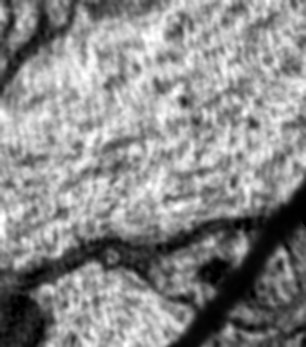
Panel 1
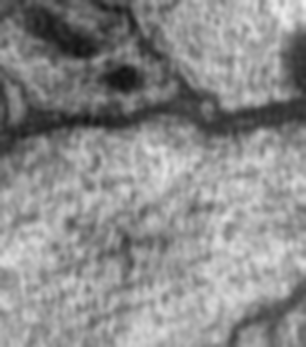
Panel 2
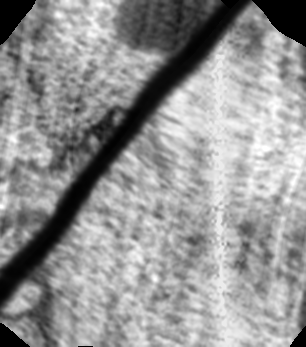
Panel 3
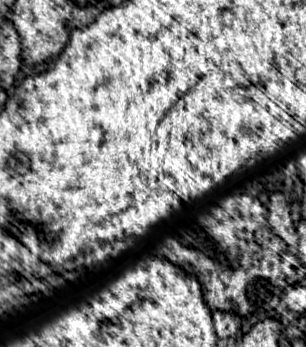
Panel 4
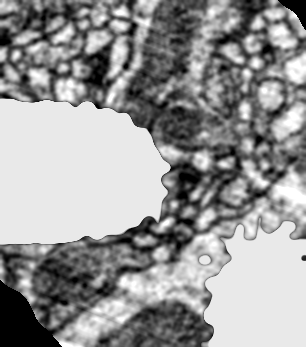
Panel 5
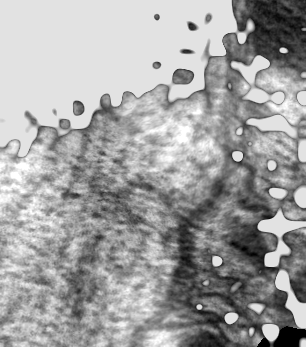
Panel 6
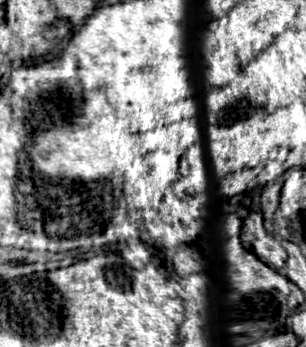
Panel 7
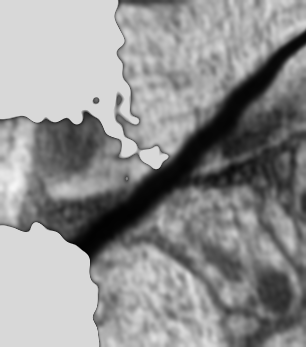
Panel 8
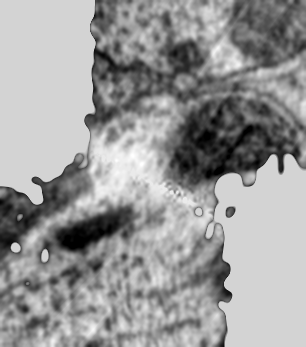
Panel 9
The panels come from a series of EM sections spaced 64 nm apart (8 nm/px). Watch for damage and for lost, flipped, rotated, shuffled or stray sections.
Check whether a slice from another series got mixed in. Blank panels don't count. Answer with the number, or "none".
5

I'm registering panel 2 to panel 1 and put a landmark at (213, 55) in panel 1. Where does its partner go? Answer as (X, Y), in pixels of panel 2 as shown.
(87, 304)

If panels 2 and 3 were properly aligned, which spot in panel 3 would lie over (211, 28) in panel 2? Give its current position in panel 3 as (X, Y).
(74, 86)

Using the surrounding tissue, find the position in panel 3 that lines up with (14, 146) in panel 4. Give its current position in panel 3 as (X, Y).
(263, 46)

